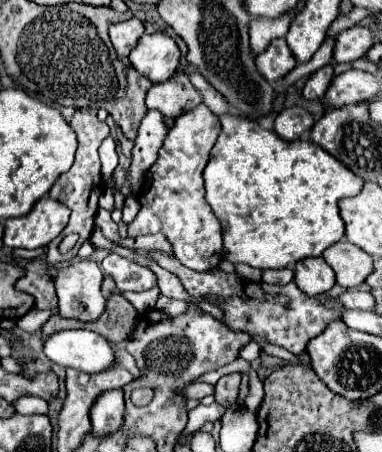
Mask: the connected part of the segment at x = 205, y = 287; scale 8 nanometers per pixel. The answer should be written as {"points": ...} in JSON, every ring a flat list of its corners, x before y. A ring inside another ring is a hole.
{"points":[[152,252,154,254,154,260,174,272,184,288,196,296,198,300,202,300,202,294,218,294,218,296,224,296,228,302,222,306,222,312,226,316,226,324,232,328,232,330,240,330,240,332,248,332,248,334,258,334,262,338,266,338,268,342,276,344,276,346,282,346,290,352,304,352,306,344,310,338,318,336,326,326,328,322,336,320,338,314,324,308,318,300,326,298,326,296,318,296,318,298,310,298,306,294,302,294,294,282,286,284,286,286,268,286,268,284,250,284,246,280,242,280,238,274,226,274,218,268,214,270,208,270,208,272,196,272,196,270,190,270,186,266,182,266,176,258,170,258,170,256,164,256,160,252]]}

